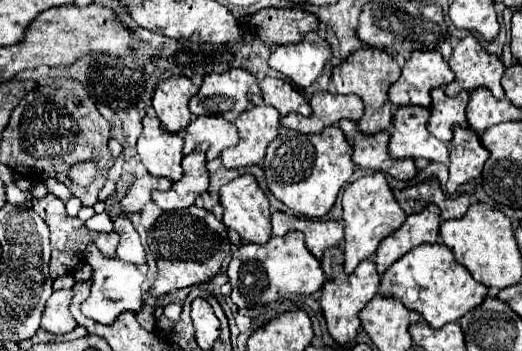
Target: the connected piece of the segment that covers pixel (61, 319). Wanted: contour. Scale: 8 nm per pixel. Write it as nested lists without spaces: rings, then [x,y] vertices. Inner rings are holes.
[[[59,290],[53,292],[51,298],[47,300],[45,312],[43,312],[43,320],[41,326],[51,332],[51,334],[67,334],[71,332],[77,322],[69,312],[69,304],[73,298],[73,290]]]

